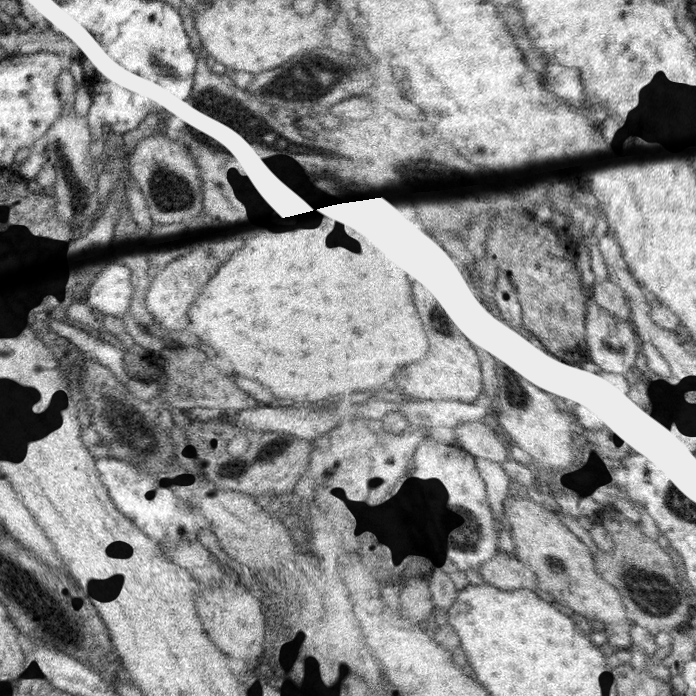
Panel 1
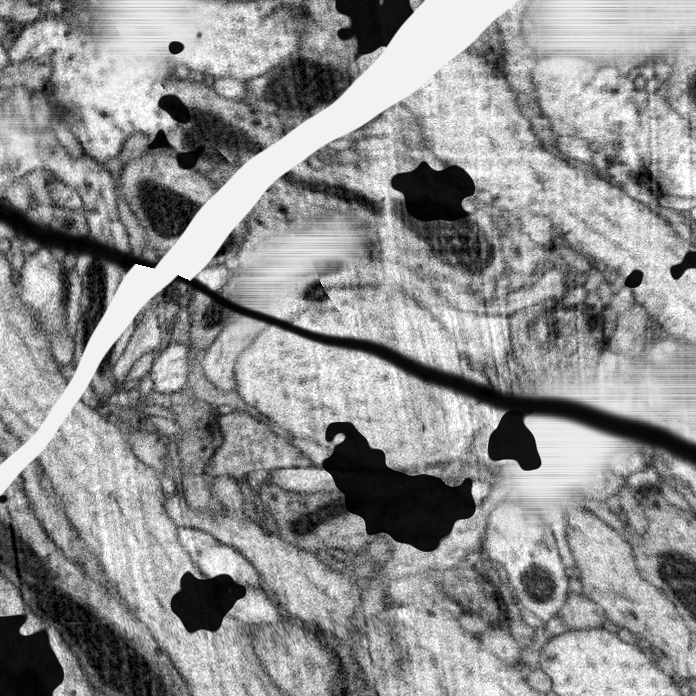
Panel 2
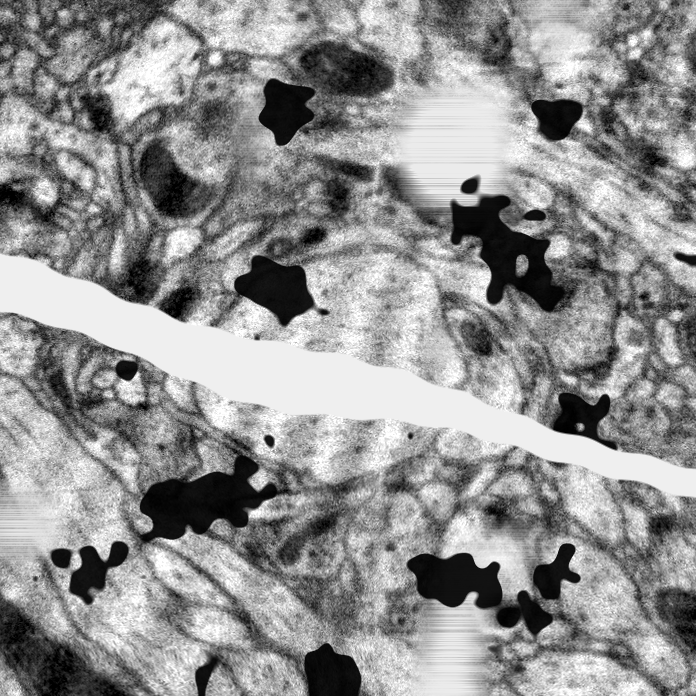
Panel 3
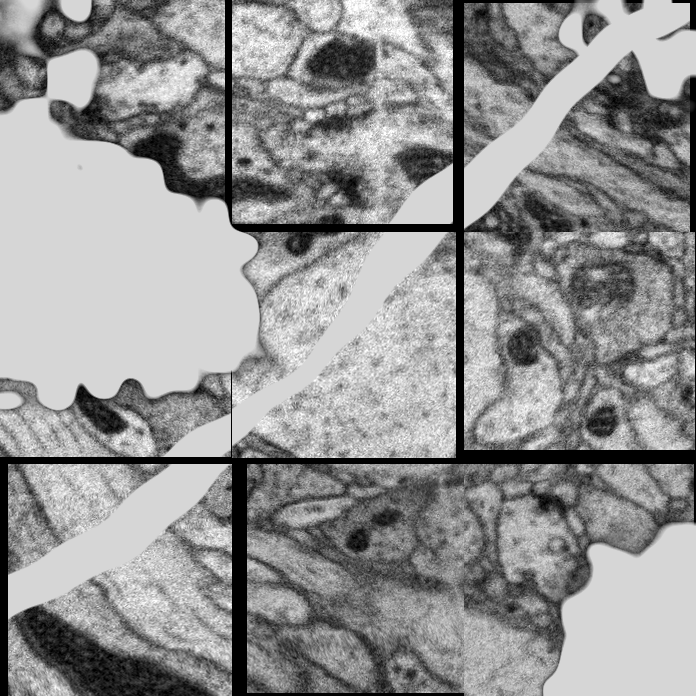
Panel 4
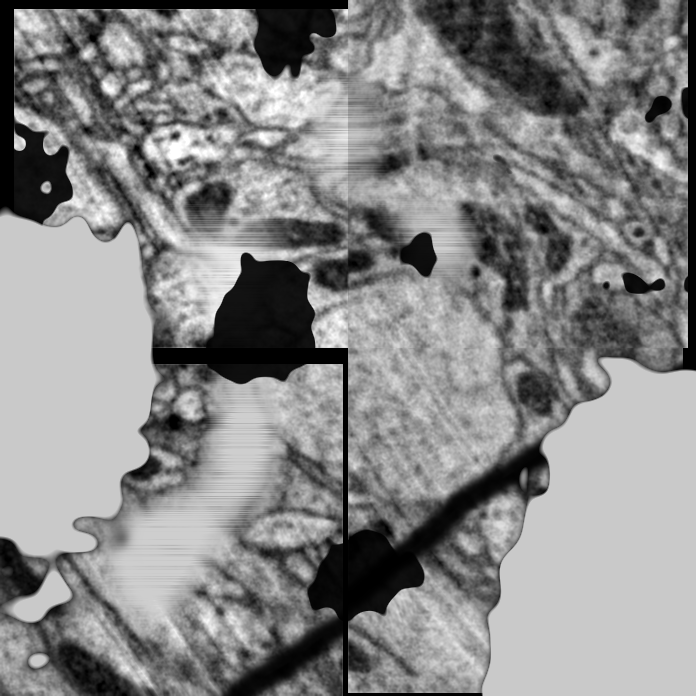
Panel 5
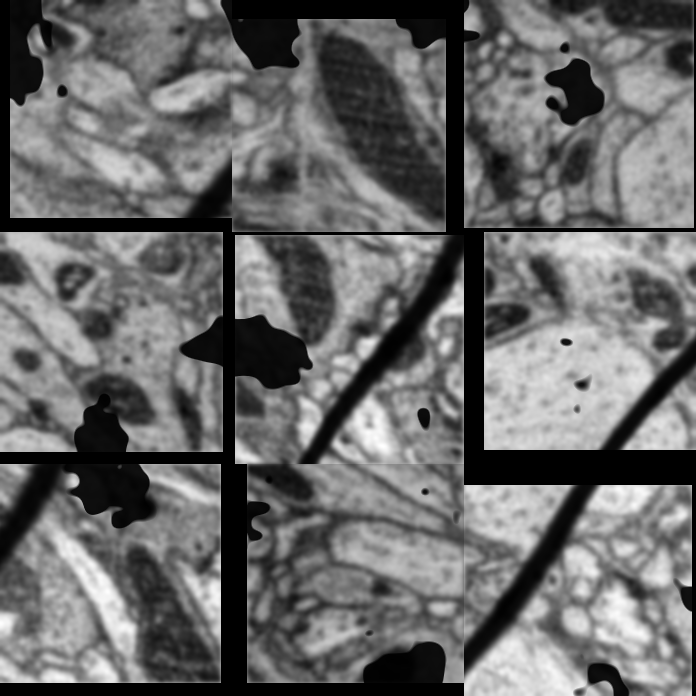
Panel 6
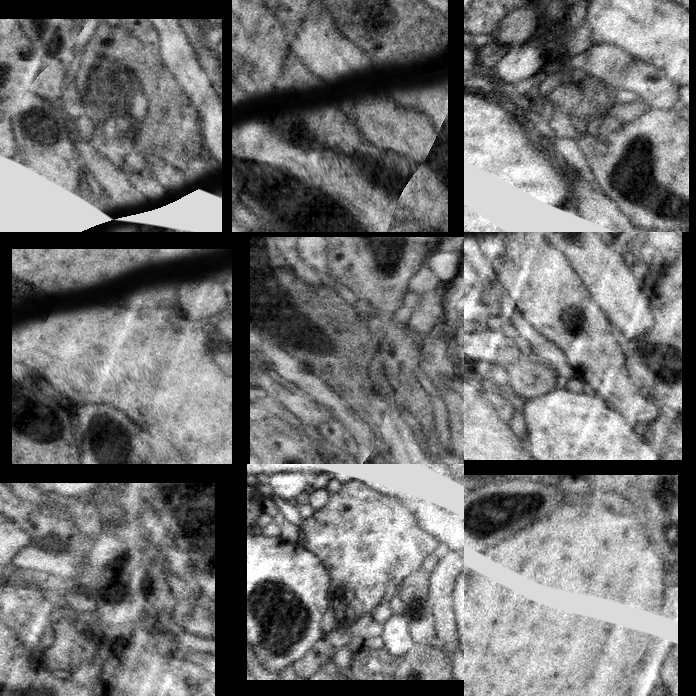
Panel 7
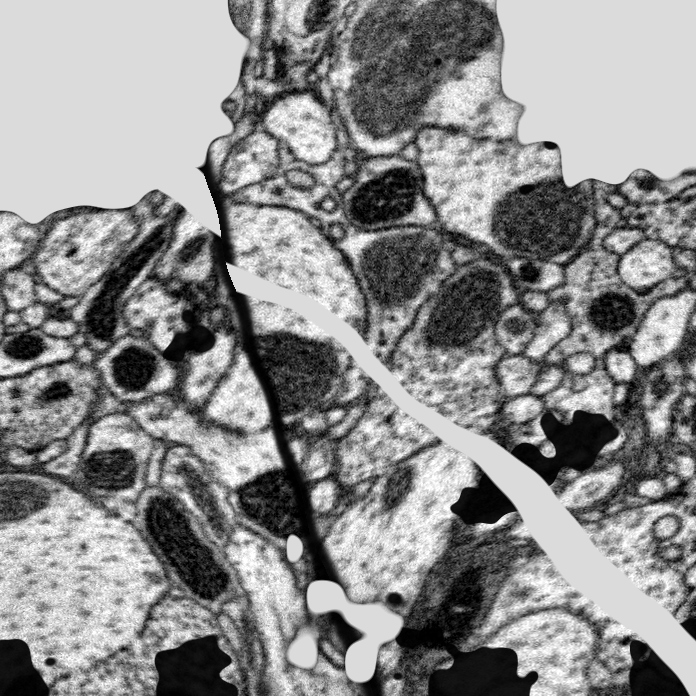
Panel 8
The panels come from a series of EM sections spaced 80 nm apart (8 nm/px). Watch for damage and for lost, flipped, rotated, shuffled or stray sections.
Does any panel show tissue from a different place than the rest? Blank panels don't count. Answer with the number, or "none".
8

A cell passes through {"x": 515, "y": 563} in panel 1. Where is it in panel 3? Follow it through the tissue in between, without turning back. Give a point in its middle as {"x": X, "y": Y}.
{"x": 553, "y": 631}

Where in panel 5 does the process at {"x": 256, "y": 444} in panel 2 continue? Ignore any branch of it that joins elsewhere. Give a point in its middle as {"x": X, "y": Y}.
{"x": 290, "y": 488}

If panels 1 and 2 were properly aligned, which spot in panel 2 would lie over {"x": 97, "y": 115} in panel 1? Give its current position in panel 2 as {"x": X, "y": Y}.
{"x": 71, "y": 150}

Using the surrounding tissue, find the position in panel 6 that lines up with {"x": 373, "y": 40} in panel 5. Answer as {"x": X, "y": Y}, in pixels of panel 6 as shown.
{"x": 273, "y": 102}

